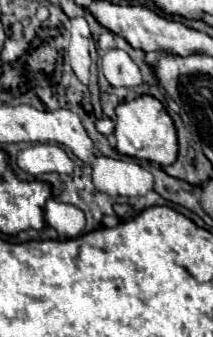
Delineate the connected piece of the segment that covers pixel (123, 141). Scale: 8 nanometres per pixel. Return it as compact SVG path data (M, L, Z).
M139 95L131 101L123 101L115 107L117 121L115 121L115 139L117 151L121 155L137 157L153 161L161 167L171 165L177 159L177 131L173 125L171 115L165 111L163 103L153 95Z

